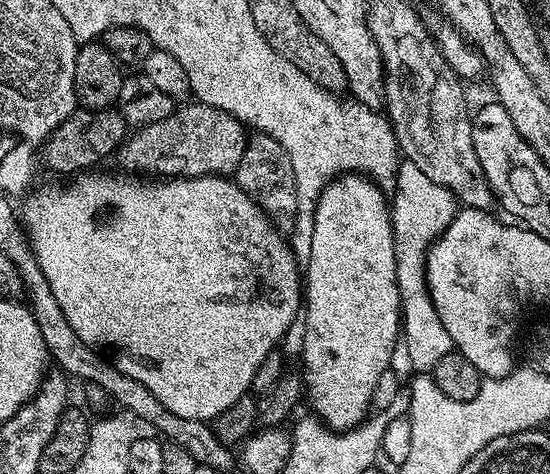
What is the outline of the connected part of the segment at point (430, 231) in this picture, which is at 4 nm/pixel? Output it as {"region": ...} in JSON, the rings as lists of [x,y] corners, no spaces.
{"region":[[[402,161],[397,167],[397,187],[391,196],[391,217],[393,219],[393,247],[395,248],[395,276],[401,301],[400,337],[407,344],[414,371],[429,372],[443,356],[454,353],[451,336],[435,312],[435,304],[429,295],[425,279],[425,256],[431,243],[441,237],[457,215],[459,203],[453,193],[435,180],[427,180],[415,164]]]}

